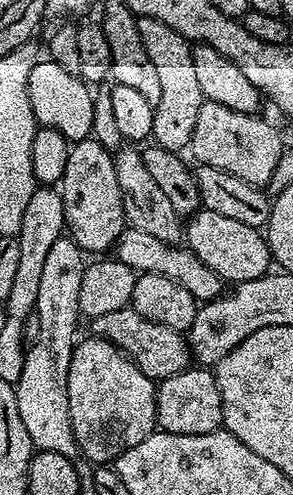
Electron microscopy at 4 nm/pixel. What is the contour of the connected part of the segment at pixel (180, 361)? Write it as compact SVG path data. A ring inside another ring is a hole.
M128 306L121 310L113 310L110 314L101 314L94 317L90 324L95 331L92 333L98 339L108 340L113 346L117 346L138 366L141 374L145 374L150 380L158 382L192 367L191 346L180 332L169 326L149 322L149 318L137 314L133 307Z

